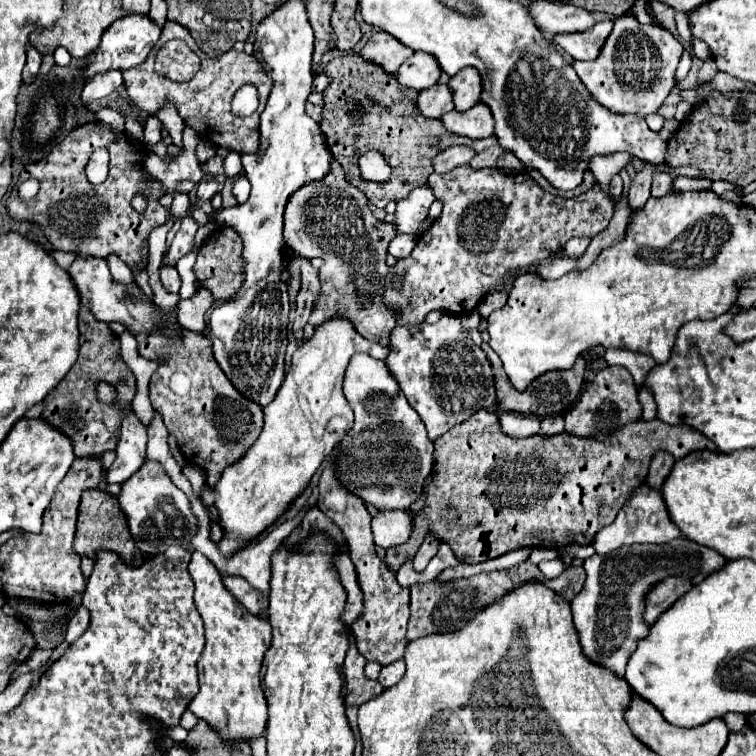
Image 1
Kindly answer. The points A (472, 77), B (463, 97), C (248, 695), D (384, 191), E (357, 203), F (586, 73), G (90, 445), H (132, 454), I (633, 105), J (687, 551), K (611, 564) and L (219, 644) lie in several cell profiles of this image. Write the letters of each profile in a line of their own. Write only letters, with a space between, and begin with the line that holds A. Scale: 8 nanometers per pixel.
A B
C L
D
E
F I
G
H
J K

